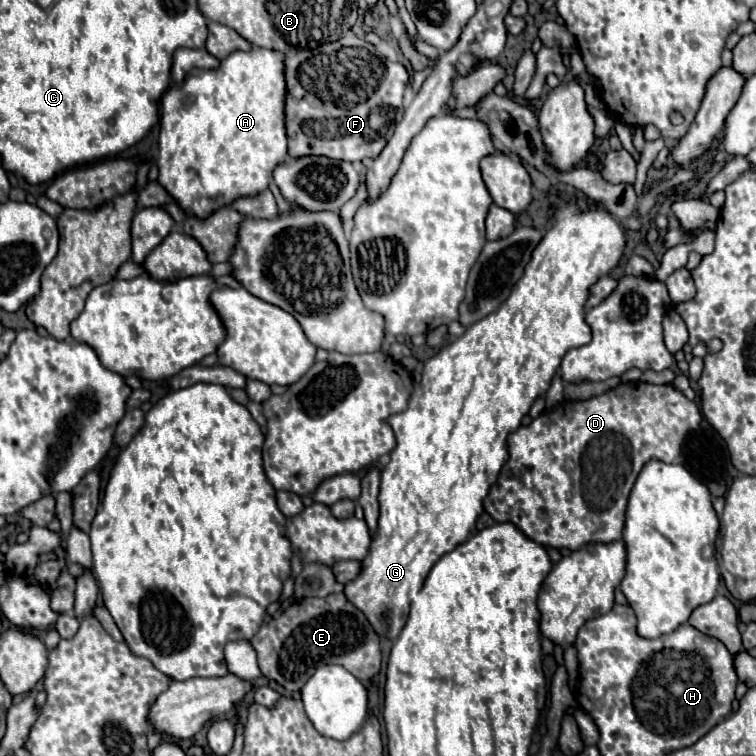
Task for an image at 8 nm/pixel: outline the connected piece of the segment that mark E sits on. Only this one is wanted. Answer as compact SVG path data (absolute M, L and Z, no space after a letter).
M344 597L302 599L302 603L296 603L290 609L284 609L278 617L270 617L250 641L258 653L258 665L260 665L262 675L268 679L274 679L288 691L300 691L304 683L312 677L312 671L316 671L316 667L326 665L326 663L342 665L356 679L366 681L380 671L380 661L382 661L378 635L372 631L368 619L364 619L364 613L356 611L356 607L352 607L348 599Z

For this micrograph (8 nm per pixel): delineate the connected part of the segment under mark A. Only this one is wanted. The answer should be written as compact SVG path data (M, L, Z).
M262 47L250 51L234 51L220 61L216 71L192 71L180 87L170 87L162 99L160 119L160 151L158 151L158 181L180 203L182 209L194 215L208 215L218 207L230 205L242 195L256 195L268 189L270 175L276 163L288 157L286 135L286 77L284 53Z

